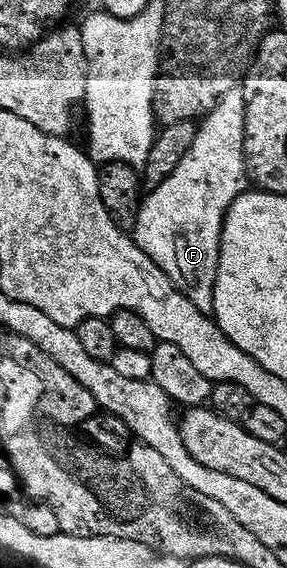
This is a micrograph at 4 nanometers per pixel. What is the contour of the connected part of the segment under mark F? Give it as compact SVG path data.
M236 88L224 96L217 108L213 108L206 118L198 123L193 140L193 148L185 152L177 172L169 176L160 186L154 187L144 197L139 208L139 219L133 231L135 243L147 253L149 260L169 276L169 280L187 299L201 308L201 312L214 315L215 285L221 256L221 236L223 221L227 219L229 208L244 193L248 185L247 157L245 156L245 96Z

